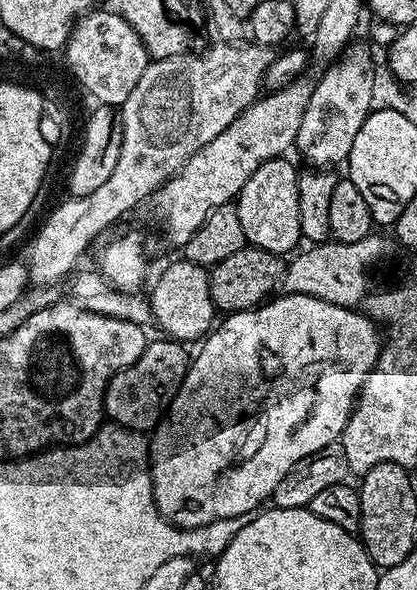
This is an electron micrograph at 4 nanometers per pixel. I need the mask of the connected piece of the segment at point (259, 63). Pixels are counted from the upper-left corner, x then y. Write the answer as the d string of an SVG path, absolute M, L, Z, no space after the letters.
M215 43L202 51L161 57L152 60L145 67L145 75L137 79L137 87L129 99L121 106L123 119L123 138L121 139L121 156L109 179L102 187L96 187L89 195L68 196L47 218L43 226L35 233L31 241L31 261L29 260L29 281L32 286L56 286L63 276L76 272L78 261L83 252L106 231L115 225L126 213L131 213L139 204L150 199L194 153L201 151L206 144L217 138L227 127L251 104L261 97L263 76L270 63L277 56L274 48L254 43Z

